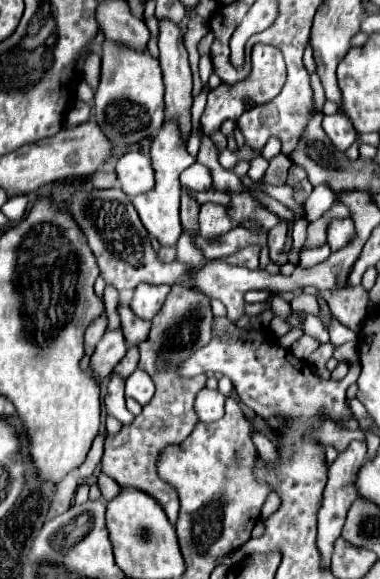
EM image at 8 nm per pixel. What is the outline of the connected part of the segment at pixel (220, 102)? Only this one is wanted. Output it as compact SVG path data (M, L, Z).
M257 43L253 45L251 52L252 70L249 76L237 85L227 85L221 83L217 89L209 91L209 99L207 99L207 107L201 115L201 129L205 135L211 135L215 131L221 129L223 121L233 119L237 121L241 117L241 113L246 111L248 104L259 105L271 101L285 85L285 61L279 49L265 45L265 43Z

